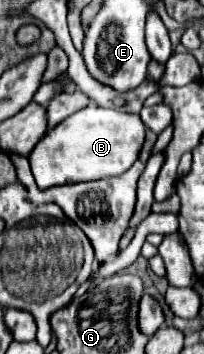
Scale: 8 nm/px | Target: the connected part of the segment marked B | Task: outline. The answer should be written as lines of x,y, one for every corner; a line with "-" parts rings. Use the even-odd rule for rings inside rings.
90,103
88,107
70,115
42,137
42,141
28,157
32,175
40,189
86,181
84,177
102,179
122,175
138,159
140,149
144,145
144,135
146,125
142,123
140,115
104,109
96,103

